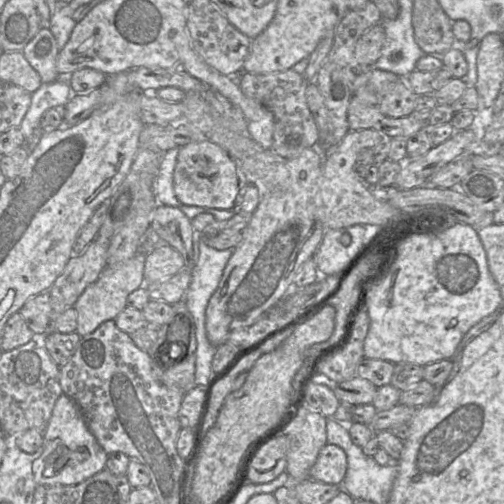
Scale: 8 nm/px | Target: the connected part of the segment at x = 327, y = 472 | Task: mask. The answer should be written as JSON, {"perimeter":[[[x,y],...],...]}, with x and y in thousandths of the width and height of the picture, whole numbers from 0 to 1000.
{"perimeter":[[[649,879],[617,927],[613,948],[661,962],[679,960],[688,935],[688,903],[671,883]]]}

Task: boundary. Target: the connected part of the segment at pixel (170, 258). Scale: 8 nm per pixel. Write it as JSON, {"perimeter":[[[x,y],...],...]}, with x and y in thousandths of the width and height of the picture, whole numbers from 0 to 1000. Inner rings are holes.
{"perimeter":[[[313,484],[286,512],[288,563],[321,560],[367,534],[359,504],[331,484]]]}

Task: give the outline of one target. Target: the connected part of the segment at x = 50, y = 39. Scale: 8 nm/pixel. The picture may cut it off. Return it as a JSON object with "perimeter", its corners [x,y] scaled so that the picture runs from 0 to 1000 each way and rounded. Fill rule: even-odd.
{"perimeter":[[[81,56],[44,99],[50,117],[79,149],[83,165],[99,165],[117,155],[111,135],[117,103],[119,95],[97,56]]]}

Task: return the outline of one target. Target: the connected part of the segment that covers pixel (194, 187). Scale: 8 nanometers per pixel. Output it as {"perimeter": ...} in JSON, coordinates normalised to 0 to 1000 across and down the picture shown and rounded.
{"perimeter":[[[415,280],[361,290],[343,341],[343,375],[351,395],[375,409],[462,417],[472,405],[490,355],[476,331],[442,294]]]}

